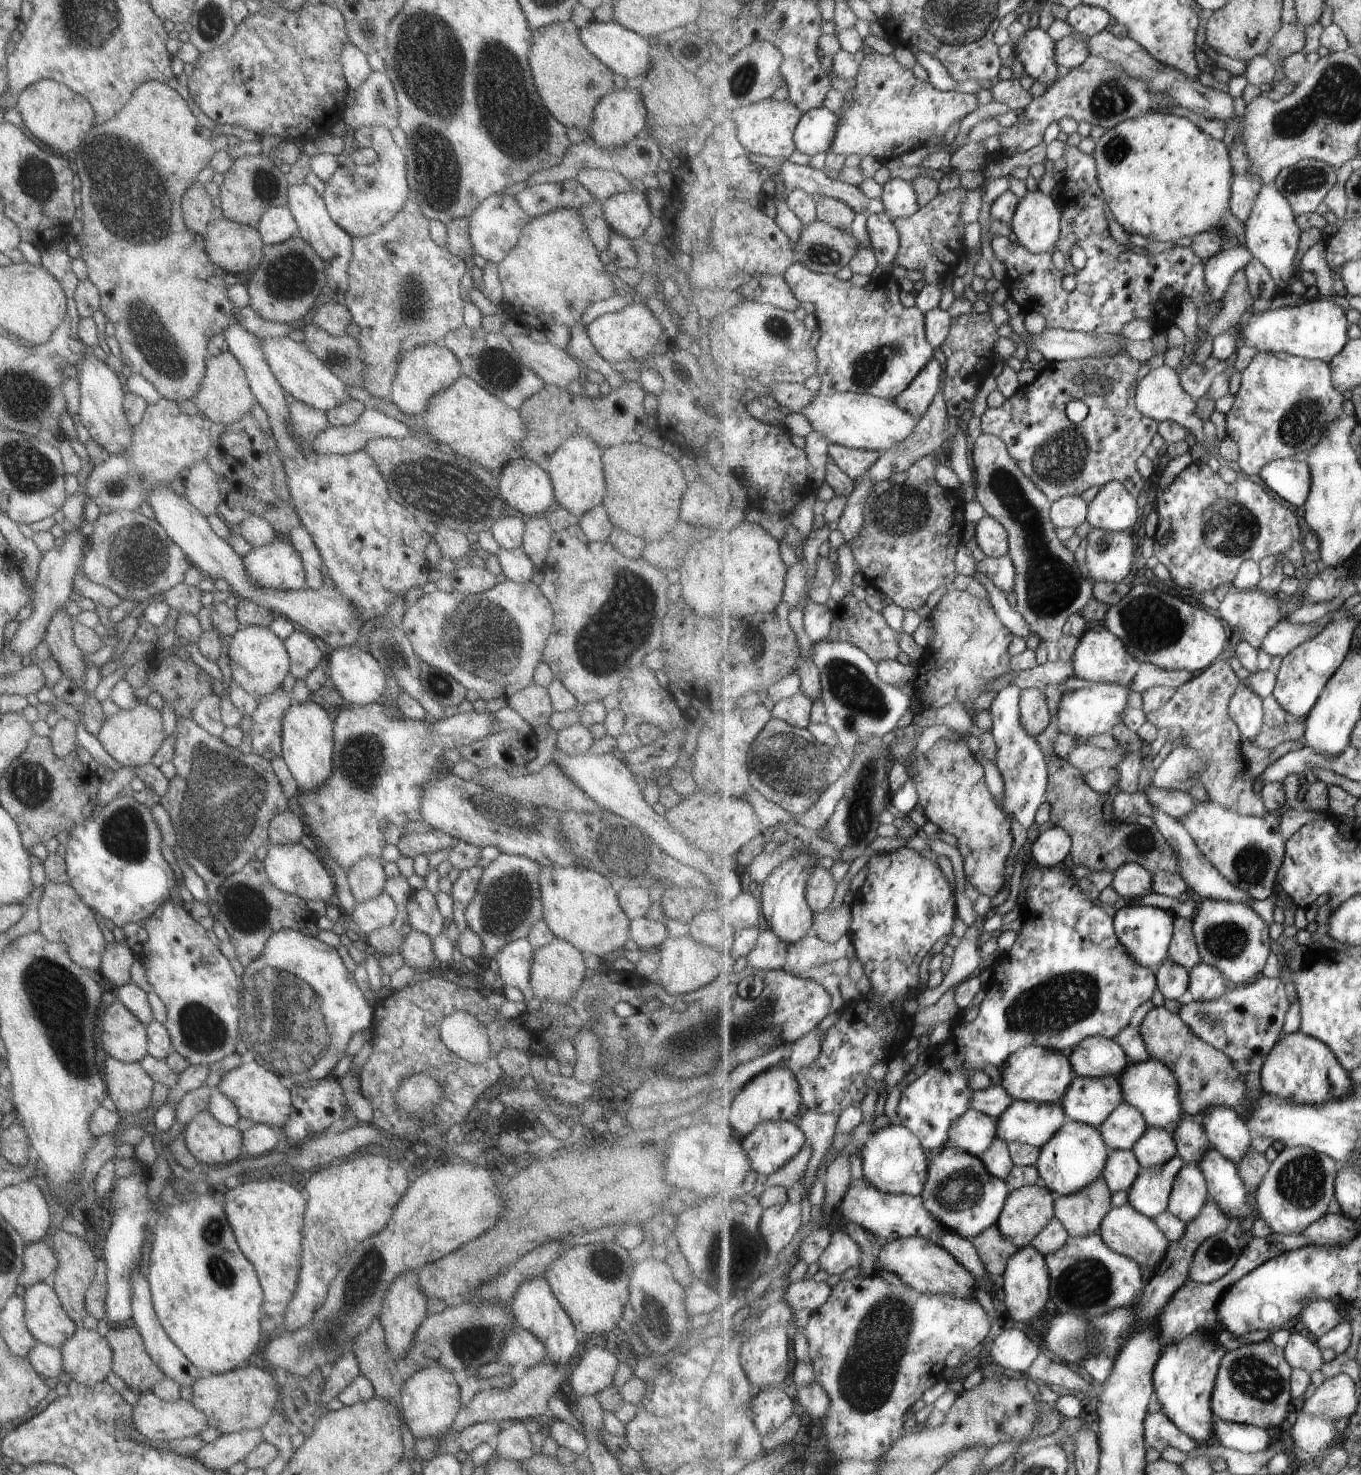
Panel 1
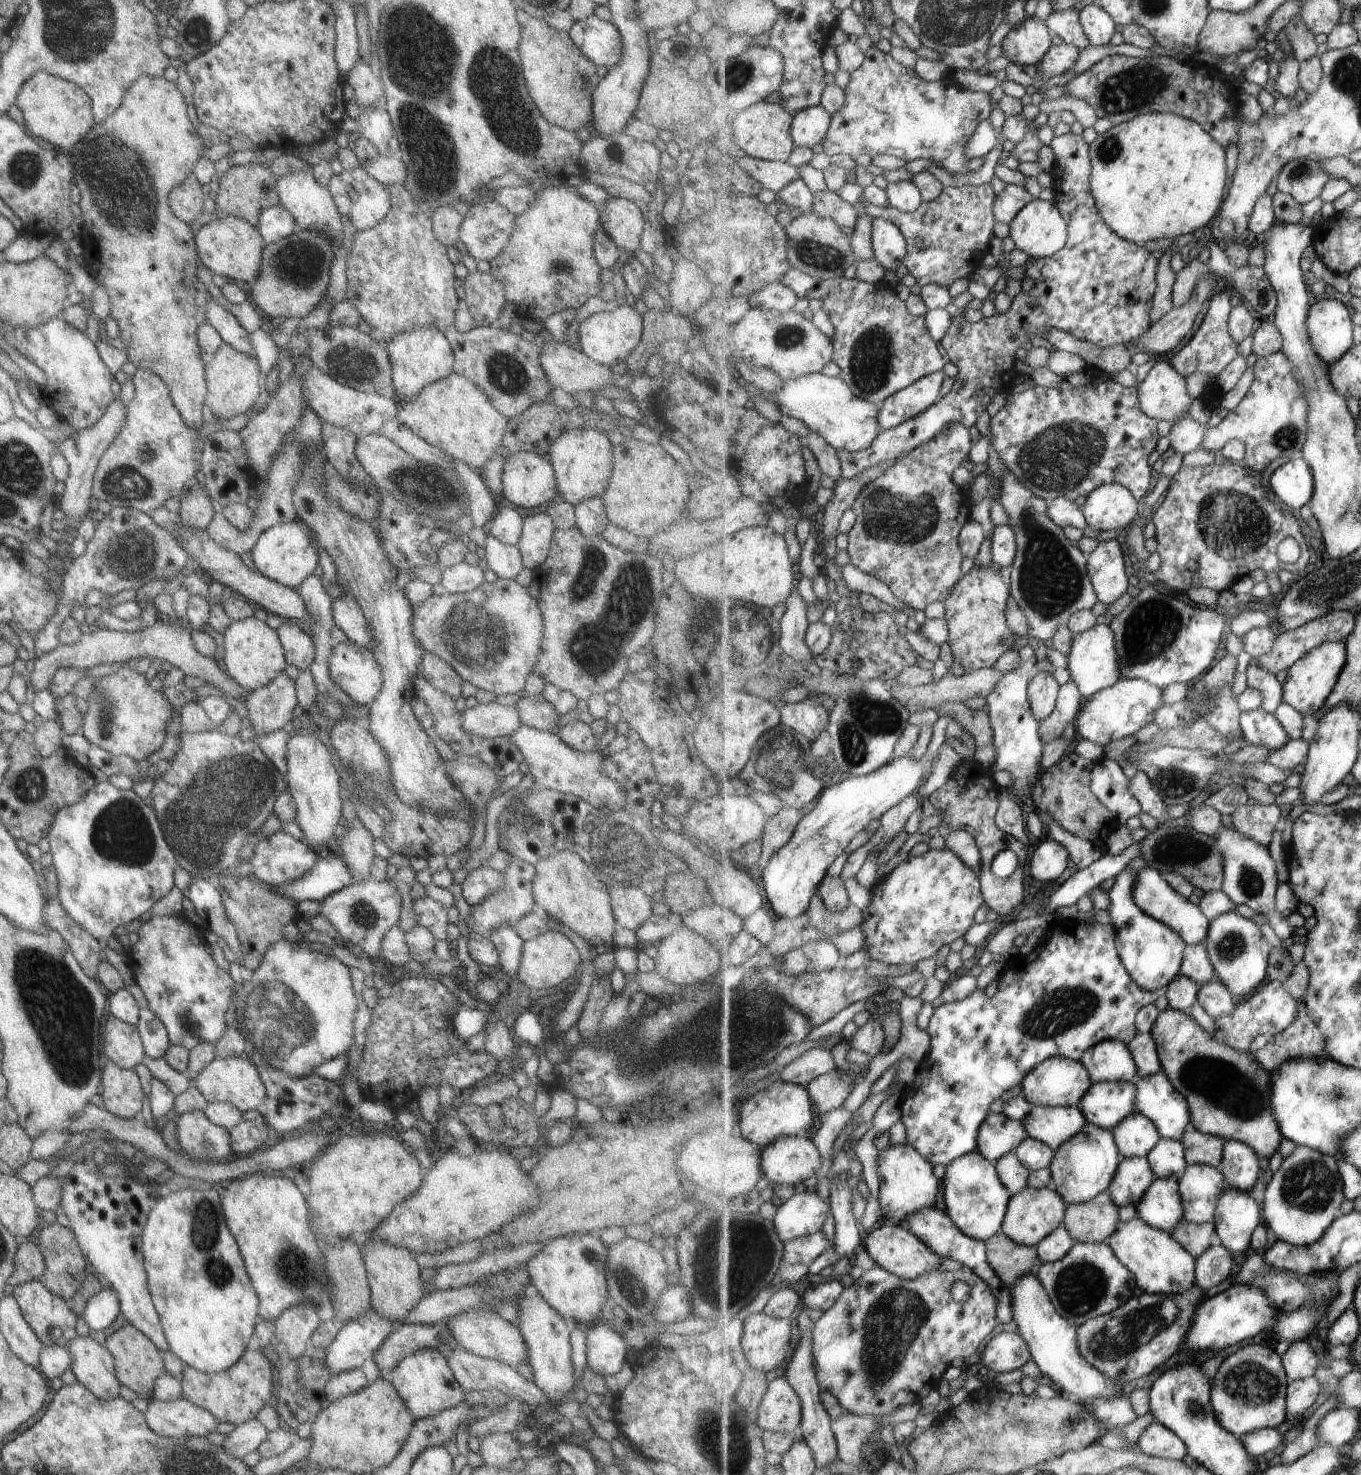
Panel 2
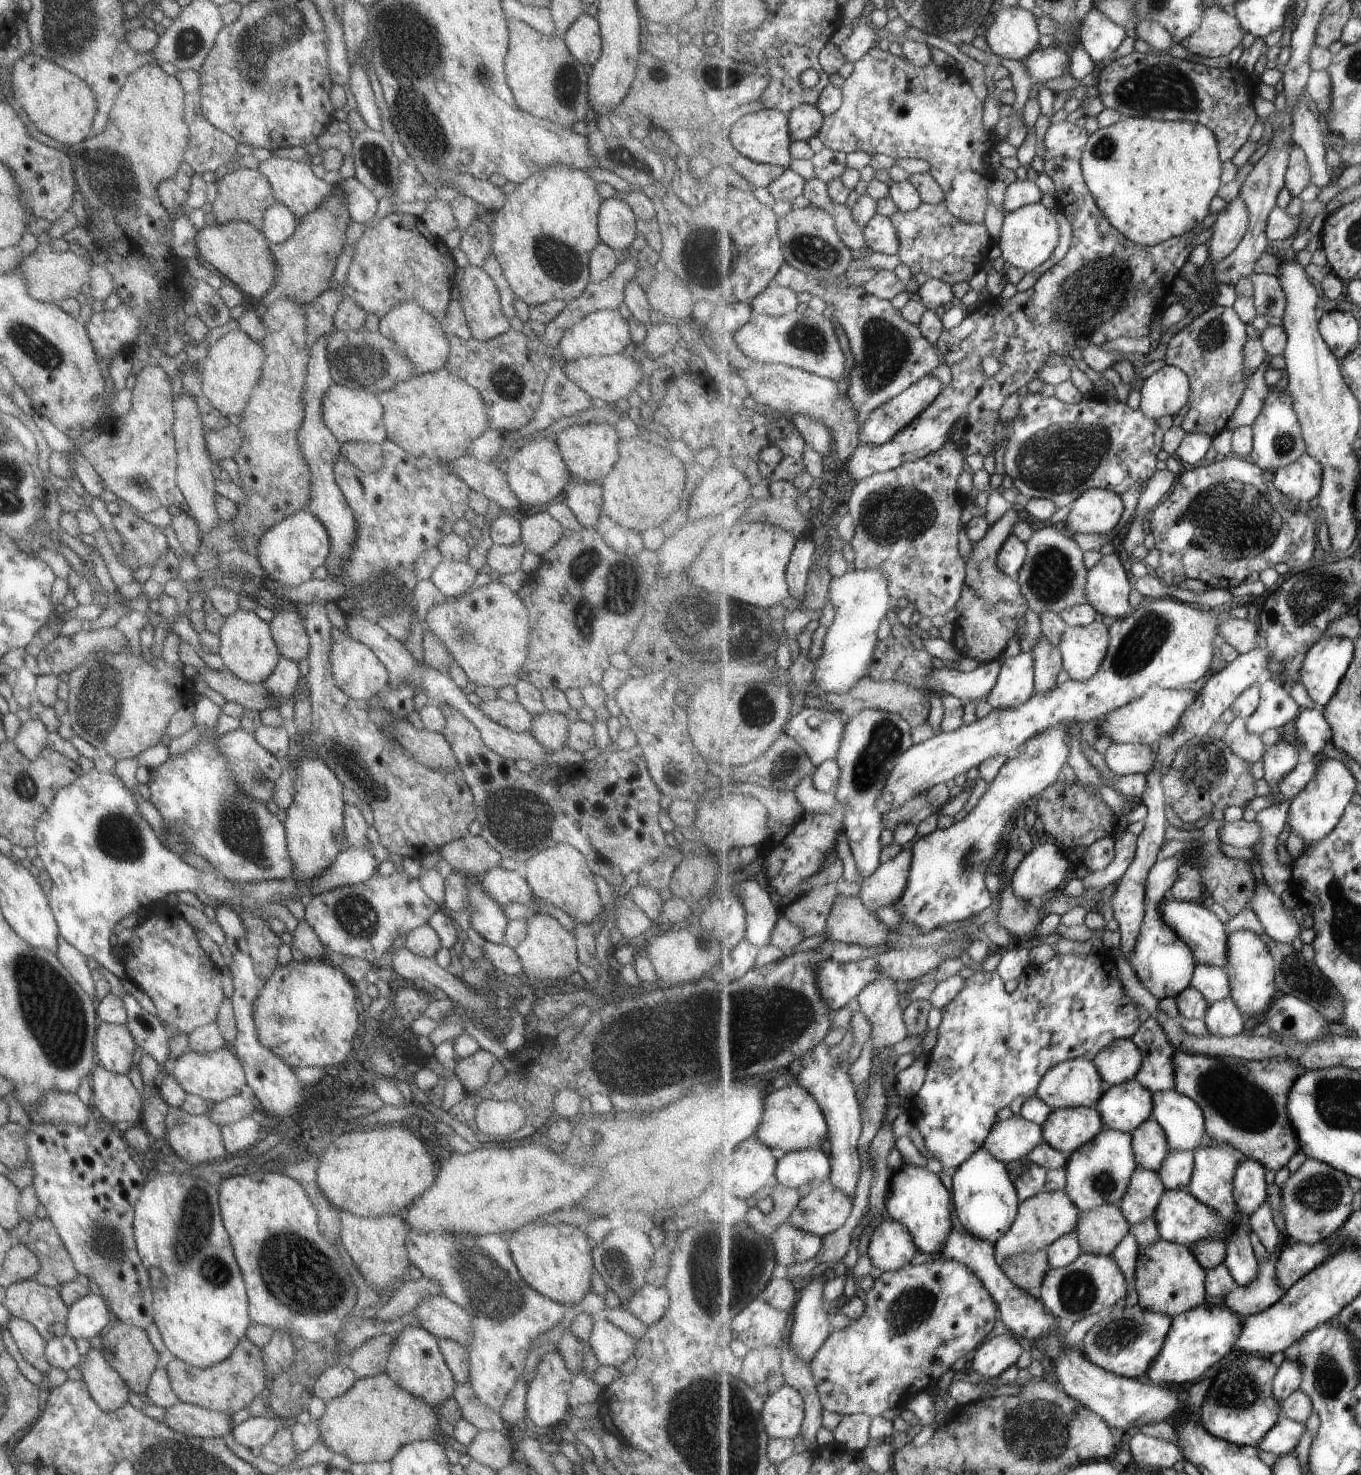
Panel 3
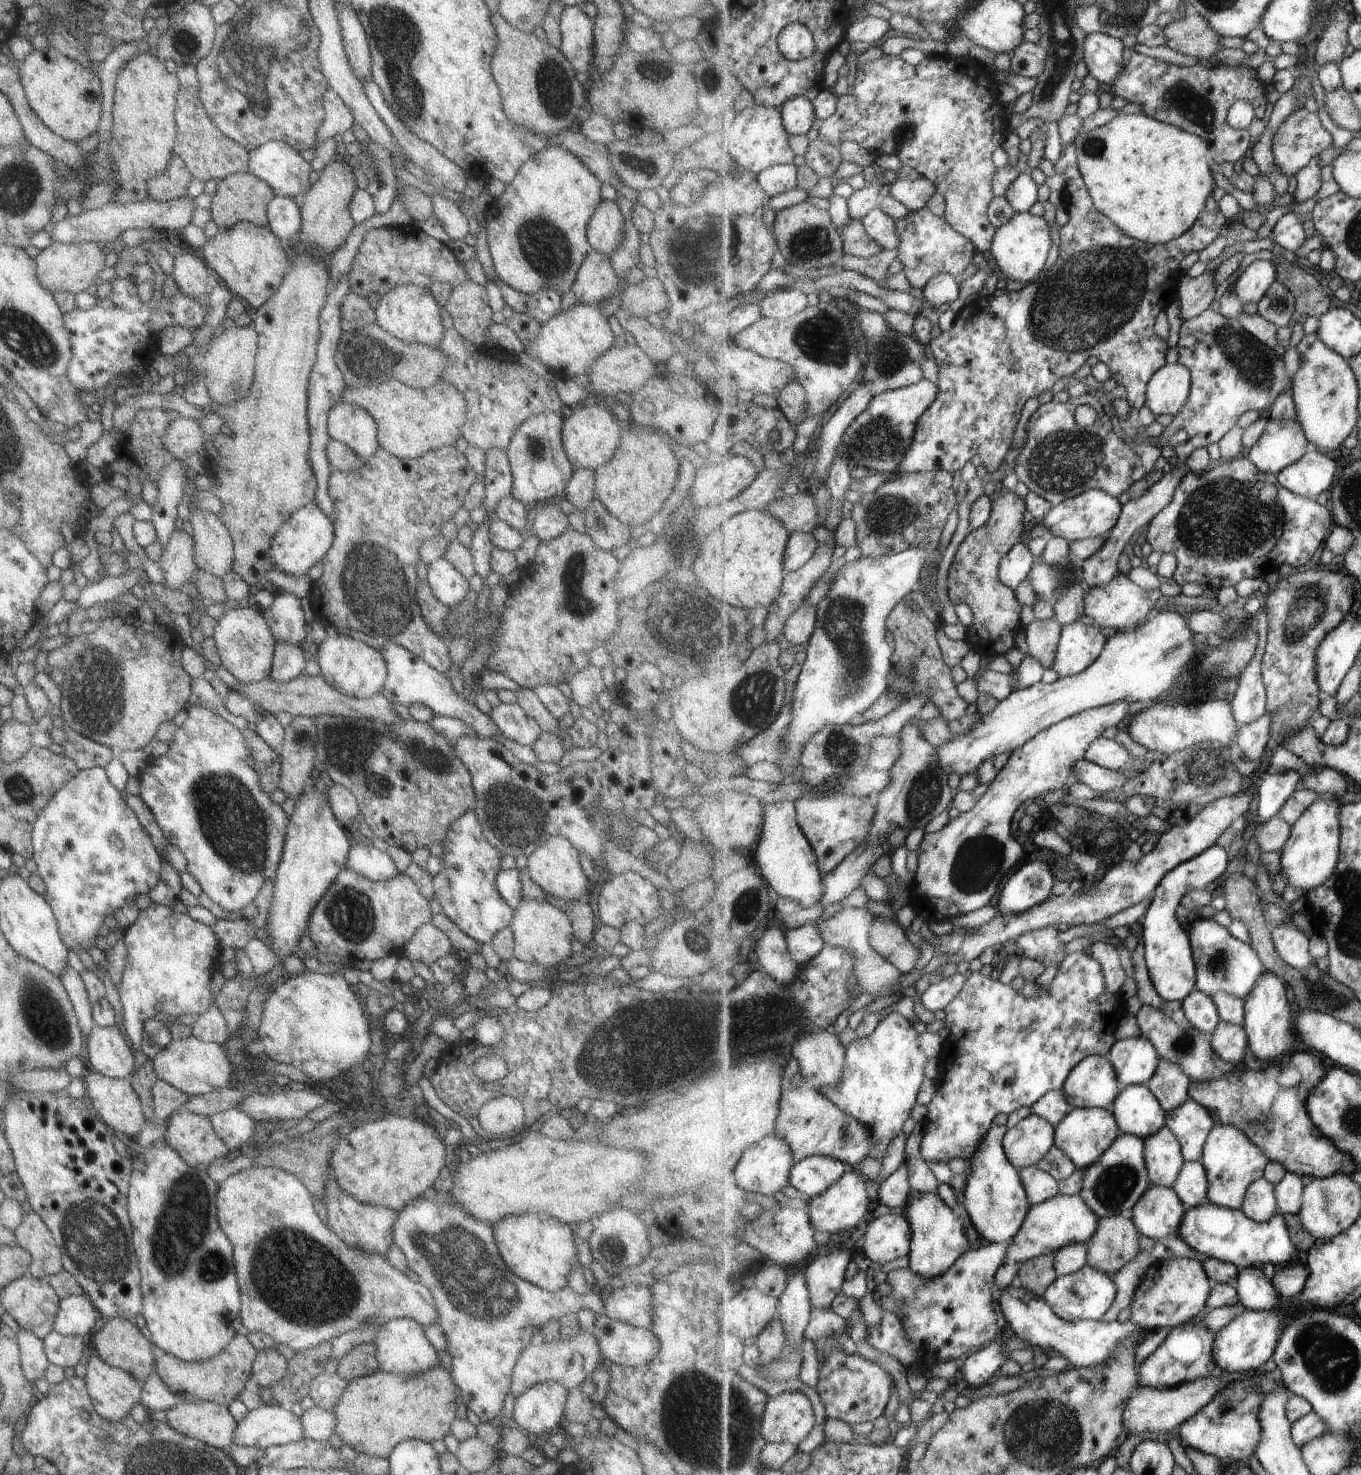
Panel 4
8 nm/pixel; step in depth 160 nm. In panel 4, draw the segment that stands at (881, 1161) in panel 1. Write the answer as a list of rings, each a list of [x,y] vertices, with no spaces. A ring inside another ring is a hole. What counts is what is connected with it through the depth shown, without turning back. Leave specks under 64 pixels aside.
[[[912,1190],[907,1204],[901,1209],[912,1224],[912,1247],[909,1251],[909,1267],[924,1277],[938,1277],[947,1272],[956,1260],[969,1250],[965,1226],[957,1212],[935,1191]]]

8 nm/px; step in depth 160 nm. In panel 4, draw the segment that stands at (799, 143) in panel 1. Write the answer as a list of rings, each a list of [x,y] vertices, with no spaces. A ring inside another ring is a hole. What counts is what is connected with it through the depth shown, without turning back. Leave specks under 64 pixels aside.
[[[805,97],[789,99],[780,111],[784,118],[785,128],[790,135],[807,134],[818,119],[812,101]]]

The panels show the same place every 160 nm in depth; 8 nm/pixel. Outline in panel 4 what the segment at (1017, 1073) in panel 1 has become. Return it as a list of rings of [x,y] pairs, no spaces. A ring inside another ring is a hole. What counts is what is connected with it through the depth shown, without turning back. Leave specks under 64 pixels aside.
[[[1091,1055],[1073,1068],[1062,1091],[1069,1104],[1075,1107],[1111,1110],[1125,1087],[1119,1082],[1115,1067],[1108,1057]]]

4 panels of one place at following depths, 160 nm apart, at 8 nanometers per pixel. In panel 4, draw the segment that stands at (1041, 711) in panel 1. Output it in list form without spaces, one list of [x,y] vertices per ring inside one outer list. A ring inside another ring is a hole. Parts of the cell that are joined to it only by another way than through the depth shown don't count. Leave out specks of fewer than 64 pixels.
[[[1035,618],[1025,627],[1028,652],[1045,668],[1054,669],[1062,628],[1063,625],[1055,618],[1045,620]]]

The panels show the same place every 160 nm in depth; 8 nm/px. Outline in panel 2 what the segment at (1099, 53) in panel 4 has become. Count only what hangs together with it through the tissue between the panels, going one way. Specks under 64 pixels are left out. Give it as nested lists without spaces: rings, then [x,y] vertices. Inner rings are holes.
[[[1086,5],[1080,11],[1080,19],[1092,46],[1107,46],[1119,41],[1117,23],[1104,8]]]

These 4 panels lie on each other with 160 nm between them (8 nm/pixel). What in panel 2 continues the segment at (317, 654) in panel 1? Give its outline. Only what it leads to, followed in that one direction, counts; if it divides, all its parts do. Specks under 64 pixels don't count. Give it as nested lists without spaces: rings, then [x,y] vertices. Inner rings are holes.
[[[284,620],[276,630],[284,661],[295,666],[299,671],[305,670],[314,659],[314,644],[306,629],[299,622]],[[349,640],[333,641],[327,668],[330,679],[355,705],[369,704],[381,688],[382,672],[373,653]]]

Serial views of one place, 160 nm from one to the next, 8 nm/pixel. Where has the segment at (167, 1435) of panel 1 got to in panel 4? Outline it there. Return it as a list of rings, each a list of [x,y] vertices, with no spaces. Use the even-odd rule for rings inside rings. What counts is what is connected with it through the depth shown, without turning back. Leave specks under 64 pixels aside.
[[[213,1401],[177,1402],[165,1409],[165,1418],[167,1426],[175,1432],[224,1452],[232,1443],[236,1427],[227,1407]]]

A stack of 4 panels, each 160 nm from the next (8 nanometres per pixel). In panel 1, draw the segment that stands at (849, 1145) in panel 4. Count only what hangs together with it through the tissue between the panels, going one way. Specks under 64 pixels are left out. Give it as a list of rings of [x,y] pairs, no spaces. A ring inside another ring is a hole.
[[[788,1062],[777,1063],[755,1075],[737,1094],[729,1112],[729,1124],[743,1137],[755,1127],[769,1121],[795,1120],[804,1109],[800,1084],[796,1074],[788,1067]]]

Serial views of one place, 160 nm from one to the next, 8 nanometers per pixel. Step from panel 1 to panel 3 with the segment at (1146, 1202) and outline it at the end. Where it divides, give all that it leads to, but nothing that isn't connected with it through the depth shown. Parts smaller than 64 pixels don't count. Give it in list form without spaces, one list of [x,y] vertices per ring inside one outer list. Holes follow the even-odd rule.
[[[1187,1189],[1166,1190],[1155,1213],[1155,1223],[1158,1232],[1163,1239],[1192,1248],[1192,1244],[1203,1239],[1216,1238],[1220,1241],[1228,1241],[1228,1234],[1236,1227],[1235,1222],[1226,1221],[1205,1203],[1197,1200]]]

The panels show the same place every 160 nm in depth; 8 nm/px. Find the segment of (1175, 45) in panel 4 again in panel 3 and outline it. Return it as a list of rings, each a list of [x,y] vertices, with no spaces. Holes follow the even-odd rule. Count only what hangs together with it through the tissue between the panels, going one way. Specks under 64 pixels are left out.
[[[1209,7],[1204,23],[1181,44],[1192,54],[1217,57],[1233,52],[1247,31],[1240,20],[1223,7]]]

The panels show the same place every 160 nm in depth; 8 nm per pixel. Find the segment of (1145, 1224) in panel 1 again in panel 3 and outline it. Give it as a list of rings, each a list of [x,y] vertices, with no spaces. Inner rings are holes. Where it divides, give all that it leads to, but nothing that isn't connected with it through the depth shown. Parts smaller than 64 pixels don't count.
[[[1159,1239],[1146,1245],[1138,1245],[1134,1272],[1135,1288],[1139,1304],[1147,1309],[1167,1313],[1175,1318],[1194,1309],[1207,1300],[1206,1274],[1196,1253],[1189,1246],[1167,1239]]]

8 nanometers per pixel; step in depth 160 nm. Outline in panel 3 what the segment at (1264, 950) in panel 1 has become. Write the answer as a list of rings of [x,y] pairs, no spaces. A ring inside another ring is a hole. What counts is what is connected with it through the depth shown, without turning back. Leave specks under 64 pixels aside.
[[[1238,930],[1228,933],[1229,964],[1226,973],[1230,978],[1232,999],[1246,1018],[1259,1016],[1265,1018],[1269,1005],[1275,1000],[1276,960],[1269,952],[1268,944],[1261,935],[1249,930]]]

